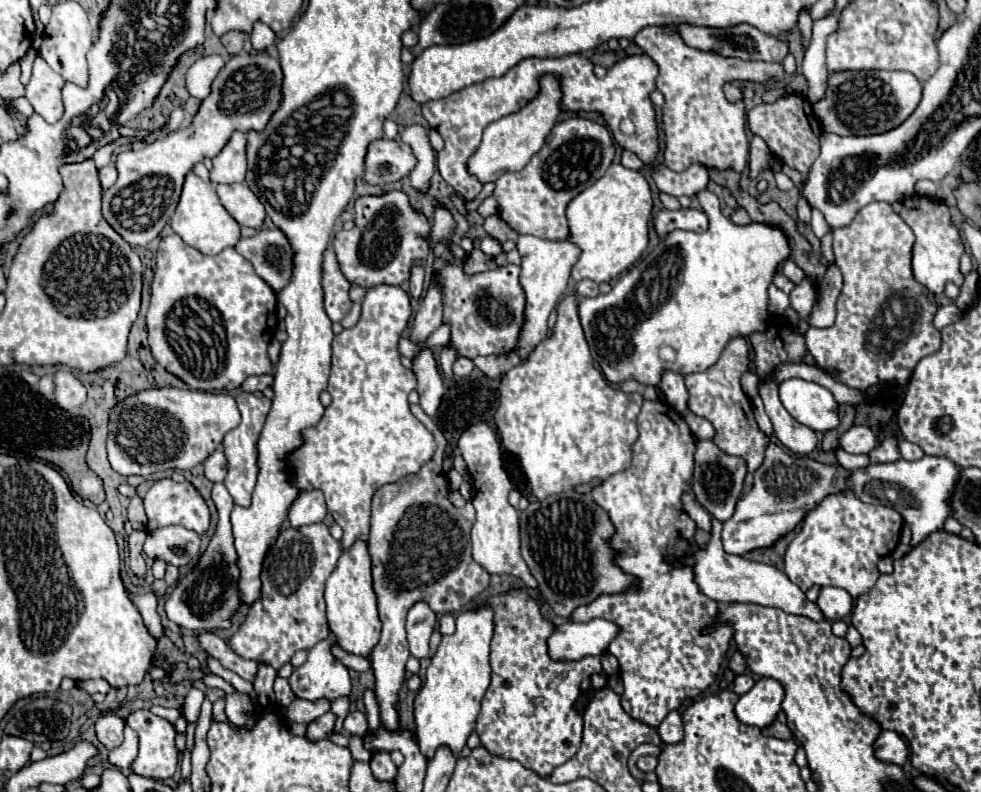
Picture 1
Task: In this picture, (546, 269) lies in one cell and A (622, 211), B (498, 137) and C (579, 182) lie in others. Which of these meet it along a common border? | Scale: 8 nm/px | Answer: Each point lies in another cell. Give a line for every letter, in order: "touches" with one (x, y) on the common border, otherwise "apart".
A: touches (578, 257)
B: apart
C: touches (542, 237)

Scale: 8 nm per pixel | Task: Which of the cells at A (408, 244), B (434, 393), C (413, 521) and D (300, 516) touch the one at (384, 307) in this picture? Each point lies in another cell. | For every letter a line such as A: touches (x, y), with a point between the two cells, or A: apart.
A: touches (387, 284)
B: touches (415, 377)
C: touches (432, 436)
D: touches (322, 494)

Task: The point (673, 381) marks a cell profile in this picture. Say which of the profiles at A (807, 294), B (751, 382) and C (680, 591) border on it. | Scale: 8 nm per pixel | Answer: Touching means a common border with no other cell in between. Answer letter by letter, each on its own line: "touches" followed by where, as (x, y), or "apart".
A: apart
B: apart
C: touches (673, 408)

